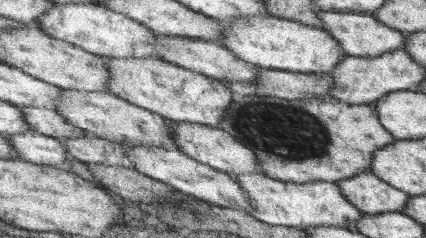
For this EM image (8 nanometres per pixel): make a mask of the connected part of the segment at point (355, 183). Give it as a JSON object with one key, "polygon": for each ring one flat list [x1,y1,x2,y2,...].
{"polygon":[[370,171,358,173,336,183,342,194,356,210,374,215,402,211,407,205,409,194,390,186]]}

